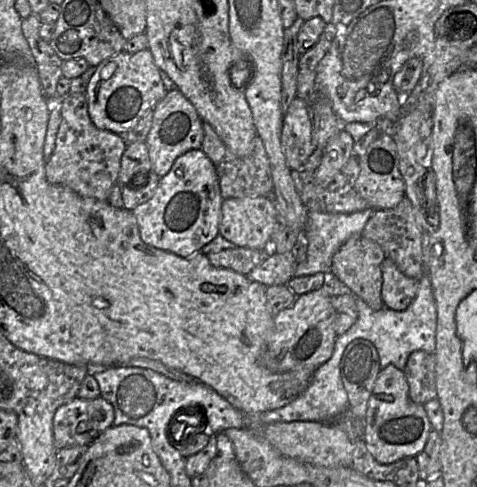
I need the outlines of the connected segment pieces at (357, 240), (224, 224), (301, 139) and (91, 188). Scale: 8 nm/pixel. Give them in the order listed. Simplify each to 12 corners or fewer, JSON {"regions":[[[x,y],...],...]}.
{"regions":[[[362,235],[332,257],[330,274],[374,310],[381,298],[379,244]],[[273,199],[222,201],[218,234],[266,250],[278,221]],[[306,102],[283,116],[281,145],[291,170],[316,150]],[[86,94],[60,102],[52,184],[107,201],[127,143],[90,120]]]}

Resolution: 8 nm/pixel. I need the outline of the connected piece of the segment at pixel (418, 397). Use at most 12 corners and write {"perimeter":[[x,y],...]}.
{"perimeter":[[415,351],[403,371],[409,396],[437,398],[435,354]]}

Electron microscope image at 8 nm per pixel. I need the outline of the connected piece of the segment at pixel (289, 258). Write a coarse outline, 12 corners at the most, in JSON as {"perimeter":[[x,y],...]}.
{"perimeter":[[292,251],[271,252],[246,276],[265,287],[295,276]]}

